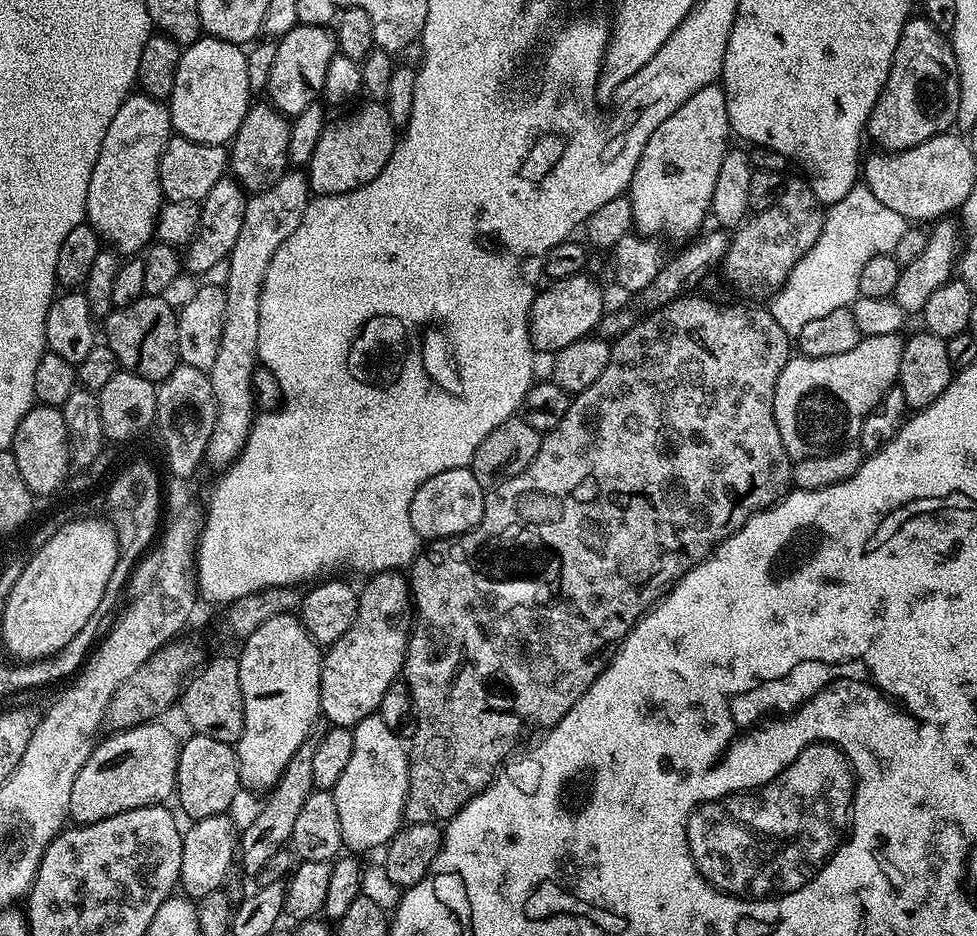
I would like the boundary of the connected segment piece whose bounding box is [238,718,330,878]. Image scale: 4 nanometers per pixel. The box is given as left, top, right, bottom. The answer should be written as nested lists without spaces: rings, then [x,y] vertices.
[[[324,719],[316,720],[312,727],[311,734],[303,740],[302,746],[298,748],[294,756],[287,763],[286,770],[280,775],[279,782],[275,785],[269,796],[265,799],[266,804],[262,805],[256,812],[256,817],[249,822],[238,836],[238,866],[248,875],[248,878],[255,878],[262,866],[266,865],[274,854],[278,854],[291,841],[294,821],[301,813],[302,805],[306,798],[314,790],[313,778],[311,777],[311,765],[315,751],[322,742],[322,738],[329,730],[329,724]]]

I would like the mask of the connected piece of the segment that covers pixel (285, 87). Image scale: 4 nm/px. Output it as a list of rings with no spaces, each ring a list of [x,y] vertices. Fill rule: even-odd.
[[[297,24],[284,36],[275,41],[274,66],[270,70],[270,82],[266,89],[272,107],[289,118],[302,114],[306,106],[317,103],[326,82],[326,70],[332,57],[337,55],[338,45],[327,27]]]

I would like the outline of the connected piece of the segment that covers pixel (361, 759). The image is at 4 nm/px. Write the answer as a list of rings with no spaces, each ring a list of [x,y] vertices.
[[[373,714],[362,718],[352,729],[354,734],[354,751],[350,753],[350,762],[342,778],[332,787],[331,794],[334,798],[334,806],[341,828],[343,847],[352,854],[361,854],[368,850],[381,849],[400,831],[404,822],[404,803],[408,793],[408,754],[409,749],[404,748],[400,741],[400,732],[390,730],[386,722],[382,722],[379,714]]]

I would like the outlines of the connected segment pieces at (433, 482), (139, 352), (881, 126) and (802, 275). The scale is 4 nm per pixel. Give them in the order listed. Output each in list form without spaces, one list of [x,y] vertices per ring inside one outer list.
[[[471,467],[442,470],[442,474],[434,474],[434,478],[430,478],[426,482],[422,482],[422,486],[418,486],[418,490],[410,502],[410,522],[417,534],[428,542],[450,536],[463,536],[465,532],[472,531],[482,518],[485,495],[486,489],[480,485],[478,478],[474,478]]]
[[[142,295],[121,308],[113,307],[102,320],[102,336],[106,345],[125,372],[133,372],[142,378],[159,382],[176,369],[180,363],[178,354],[178,312],[167,304],[164,296]]]
[[[908,19],[892,55],[886,86],[868,119],[867,135],[885,152],[910,150],[949,131],[959,109],[960,75],[951,39],[929,20]]]
[[[857,182],[842,202],[831,205],[825,211],[818,242],[810,246],[794,270],[790,270],[784,285],[773,295],[777,295],[770,303],[774,322],[786,330],[788,337],[794,338],[802,326],[830,314],[830,310],[849,307],[860,295],[858,274],[862,274],[862,266],[866,266],[874,254],[892,254],[909,227],[910,221],[898,214],[898,210],[882,206],[879,195],[873,189],[871,192],[864,182]]]

